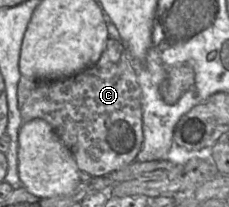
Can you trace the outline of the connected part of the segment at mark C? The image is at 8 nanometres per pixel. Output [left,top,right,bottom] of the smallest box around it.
[18,37,143,177]

